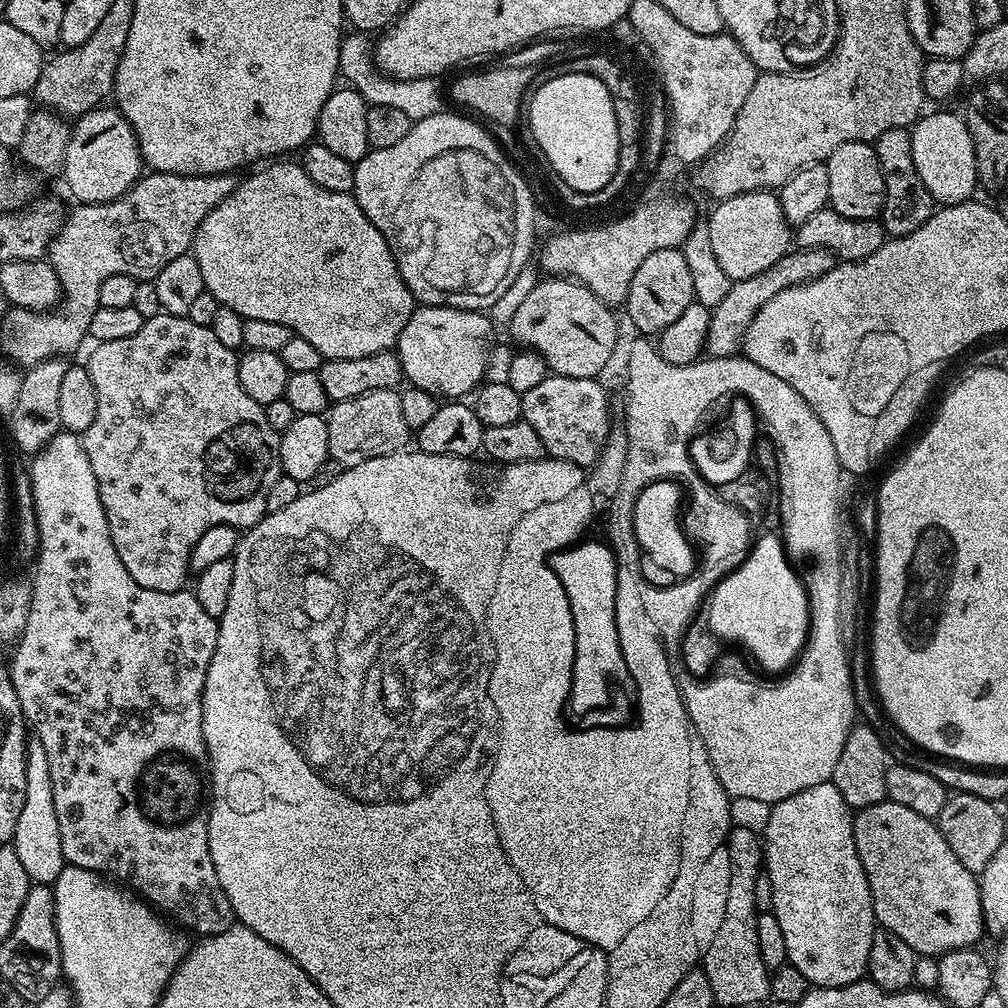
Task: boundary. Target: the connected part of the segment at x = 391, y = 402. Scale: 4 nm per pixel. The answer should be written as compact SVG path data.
M395 388L370 390L354 398L335 401L326 413L330 430L329 457L344 465L345 469L370 462L370 458L382 458L405 451L410 444L410 429L402 414L400 392Z

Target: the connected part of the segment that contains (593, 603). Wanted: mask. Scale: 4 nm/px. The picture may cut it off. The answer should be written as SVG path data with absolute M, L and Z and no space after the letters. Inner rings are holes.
M577 542L553 552L550 567L558 578L570 602L570 614L576 639L576 653L572 671L576 674L576 692L572 704L580 704L580 720L576 724L604 723L611 728L618 722L629 722L634 716L634 689L632 679L622 658L615 625L615 586L617 557L607 543L584 544Z

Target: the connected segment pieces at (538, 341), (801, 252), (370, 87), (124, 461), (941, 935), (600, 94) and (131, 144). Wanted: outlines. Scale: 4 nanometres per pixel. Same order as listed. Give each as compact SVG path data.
M540 278L515 311L510 329L521 349L531 349L547 364L549 373L566 378L596 378L612 360L616 348L616 316L609 305L603 304L585 284L567 278Z
M796 248L789 250L785 256L778 258L774 266L769 266L767 270L762 270L762 274L754 274L754 278L742 278L732 281L730 294L726 294L723 302L718 302L718 306L712 309L710 318L710 334L706 352L708 356L735 356L741 351L744 343L744 335L758 310L774 298L782 290L790 286L805 284L811 280L822 278L822 274L830 274L838 263L838 258L830 250L825 248Z
M355 30L347 31L341 37L339 73L343 79L344 77L348 79L345 81L357 92L360 92L369 105L395 106L414 122L443 111L444 104L442 104L442 96L437 86L439 83L435 79L428 77L426 79L396 80L385 75L376 67L371 49L358 43L363 38L363 33Z
M161 314L146 320L138 334L130 334L130 338L118 338L114 342L99 342L95 347L88 356L86 367L94 381L94 394L98 394L98 411L94 413L94 422L90 422L90 426L82 433L82 439L86 458L90 458L90 470L94 470L94 482L98 482L98 494L102 498L102 510L110 526L114 550L118 550L122 566L130 570L130 578L134 578L138 586L159 592L181 591L187 585L184 583L190 580L190 550L194 550L194 542L198 542L198 538L202 538L210 526L225 524L237 530L247 530L266 515L266 494L282 475L280 433L270 426L270 422L266 422L264 405L254 402L254 398L242 390L242 382L238 382L237 353L222 346L211 327L198 326L198 322L190 322L187 316Z
M885 798L874 806L859 809L852 825L856 853L868 879L876 922L883 931L898 934L898 938L902 938L902 942L906 942L906 946L910 946L920 956L939 958L952 949L979 945L980 935L983 937L986 932L980 901L980 881L977 873L966 870L966 866L958 862L954 850L946 846L946 838L942 838L939 827L933 821Z
M590 74L550 78L534 97L529 112L530 130L550 166L576 191L603 193L618 166L618 122L606 86Z
M115 106L91 108L71 125L70 142L66 146L66 162L62 180L68 183L73 201L101 204L119 200L126 190L135 186L142 175L140 144L130 122Z

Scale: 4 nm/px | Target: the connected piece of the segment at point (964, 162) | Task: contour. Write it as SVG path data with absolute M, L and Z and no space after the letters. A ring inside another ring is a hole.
M932 112L921 115L911 125L912 149L914 150L914 166L918 166L918 174L922 182L926 182L926 190L930 190L932 199L937 205L963 204L973 199L977 191L976 163L974 162L974 142L970 138L970 130L964 125L963 115L952 112Z

